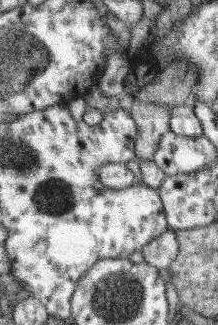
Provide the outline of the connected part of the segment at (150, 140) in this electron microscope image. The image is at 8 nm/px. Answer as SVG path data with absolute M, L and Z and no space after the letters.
M136 99L132 102L131 115L135 119L139 133L135 141L135 154L141 160L154 160L163 135L171 131L171 110L166 103L146 103Z

